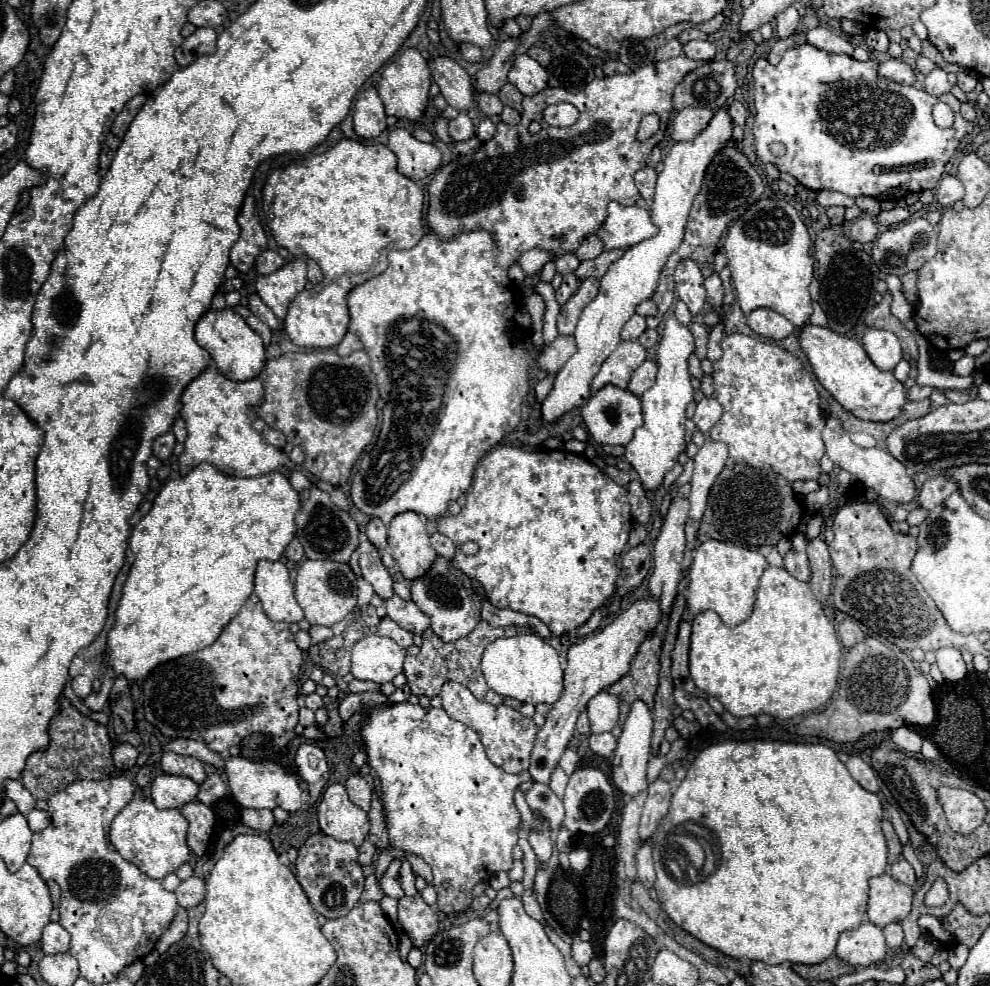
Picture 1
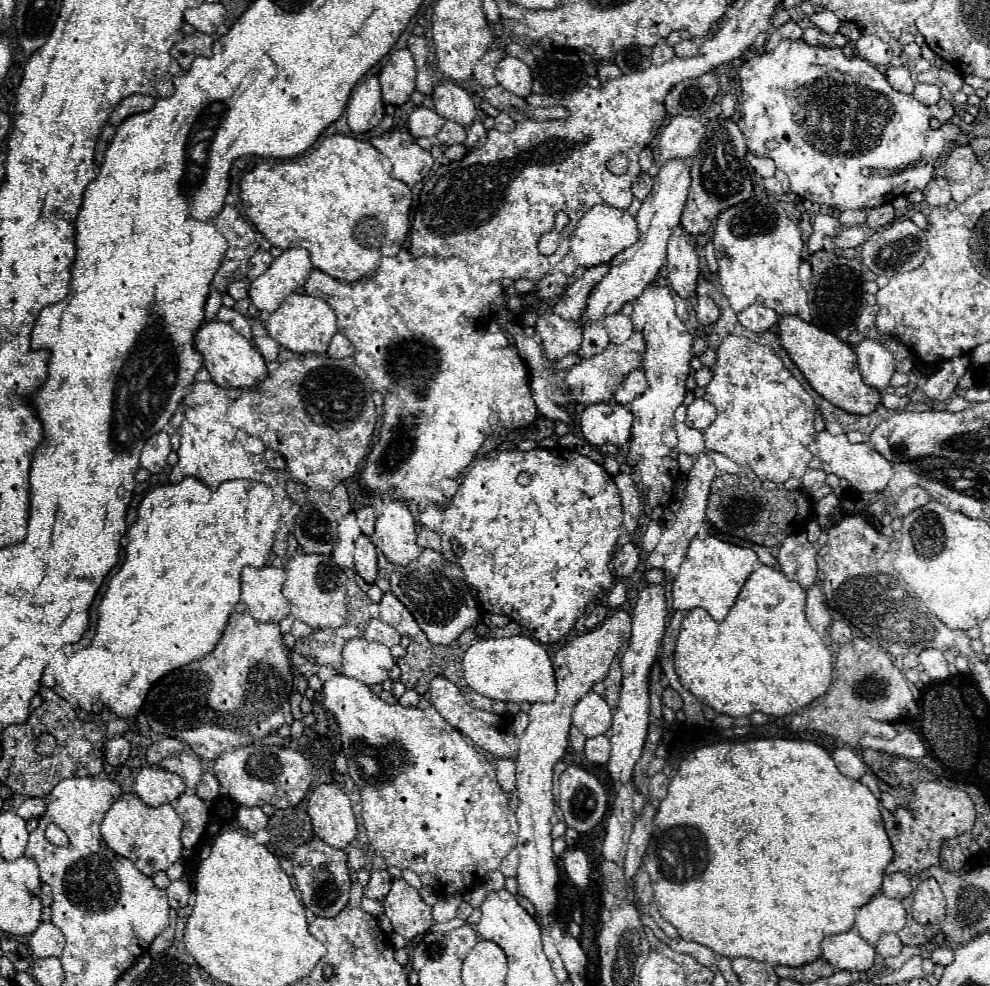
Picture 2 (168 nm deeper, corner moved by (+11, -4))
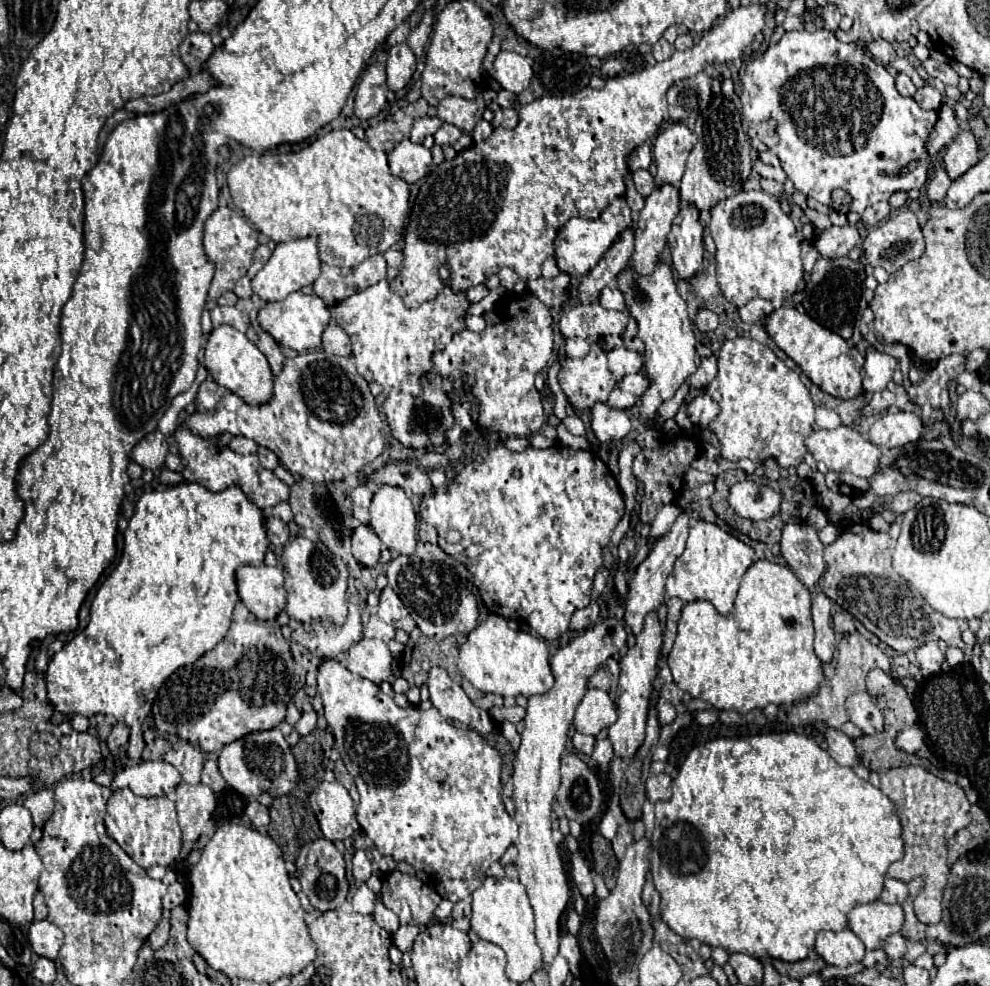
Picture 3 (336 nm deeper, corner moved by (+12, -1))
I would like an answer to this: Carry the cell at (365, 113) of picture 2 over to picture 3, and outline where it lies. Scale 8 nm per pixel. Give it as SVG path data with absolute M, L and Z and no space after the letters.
M382 62L370 64L356 86L356 116L368 120L386 106L386 72Z

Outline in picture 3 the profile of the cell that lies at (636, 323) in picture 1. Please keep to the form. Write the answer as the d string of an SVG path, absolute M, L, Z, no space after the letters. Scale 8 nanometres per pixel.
M598 302L578 304L566 310L558 322L564 338L588 338L588 336L606 336L622 334L628 324L628 314L620 310L606 310Z

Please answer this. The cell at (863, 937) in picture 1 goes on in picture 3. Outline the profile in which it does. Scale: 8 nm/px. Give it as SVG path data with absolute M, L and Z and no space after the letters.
M850 928L840 932L818 932L814 950L824 958L826 964L840 968L860 962L864 956L864 944Z

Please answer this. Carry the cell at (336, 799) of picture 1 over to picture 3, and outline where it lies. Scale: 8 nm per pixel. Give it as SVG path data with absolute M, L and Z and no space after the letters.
M322 782L314 792L316 806L312 806L324 838L336 842L350 838L360 826L356 822L356 808L348 790L340 782Z

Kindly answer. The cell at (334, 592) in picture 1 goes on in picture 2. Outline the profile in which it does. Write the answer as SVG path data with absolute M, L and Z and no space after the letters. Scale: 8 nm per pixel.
M301 553L293 557L287 565L287 579L283 585L283 595L291 603L291 613L307 623L313 629L339 627L345 621L345 595L347 593L347 575L341 571L333 557L327 555L307 555Z

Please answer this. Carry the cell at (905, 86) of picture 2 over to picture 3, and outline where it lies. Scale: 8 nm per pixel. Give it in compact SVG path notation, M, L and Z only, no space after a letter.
M906 74L896 76L896 88L902 96L914 96L914 92L916 92L916 86L912 84L912 80Z

